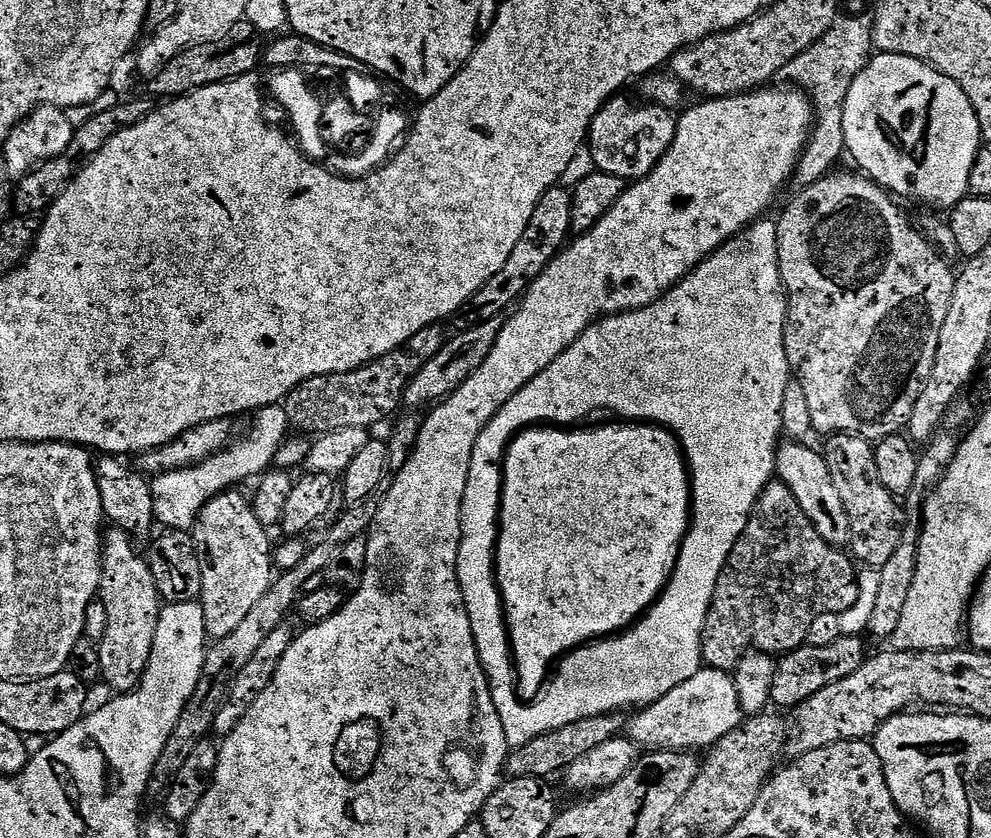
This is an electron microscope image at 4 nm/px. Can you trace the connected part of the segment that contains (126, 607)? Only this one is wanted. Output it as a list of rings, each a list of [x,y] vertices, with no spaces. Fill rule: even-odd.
[[[108,552],[102,556],[102,567],[100,570],[100,590],[98,593],[99,603],[106,606],[106,634],[98,642],[100,648],[100,672],[104,680],[116,694],[132,691],[144,671],[148,669],[150,654],[154,651],[154,630],[158,630],[160,621],[160,609],[162,601],[160,591],[154,582],[154,574],[150,570],[147,559],[136,552]]]

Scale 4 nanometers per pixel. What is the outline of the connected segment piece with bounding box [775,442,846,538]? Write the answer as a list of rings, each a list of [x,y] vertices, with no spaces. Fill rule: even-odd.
[[[781,443],[776,449],[775,475],[786,486],[790,486],[790,494],[802,506],[806,518],[825,538],[843,537],[846,532],[844,503],[842,494],[838,494],[838,486],[834,486],[834,478],[830,478],[827,459],[819,451],[807,448],[804,444]]]

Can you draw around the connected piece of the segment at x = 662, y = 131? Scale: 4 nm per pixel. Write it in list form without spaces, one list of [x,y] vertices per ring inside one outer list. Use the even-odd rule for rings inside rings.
[[[620,94],[600,107],[599,114],[592,120],[590,133],[590,148],[592,144],[592,156],[599,171],[635,182],[661,167],[660,159],[667,152],[669,155],[675,145],[678,120],[669,109],[658,104],[648,102],[643,106],[645,108],[631,104],[624,94]]]

